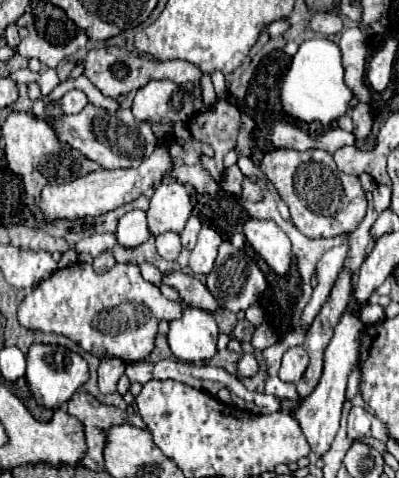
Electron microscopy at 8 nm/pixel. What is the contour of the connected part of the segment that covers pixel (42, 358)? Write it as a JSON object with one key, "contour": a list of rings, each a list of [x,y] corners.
{"contour":[[[32,344],[26,356],[28,356],[28,362],[26,362],[28,388],[34,396],[34,400],[44,408],[52,408],[52,410],[60,408],[90,378],[88,362],[80,354],[76,354],[68,348],[62,348],[56,344]]]}

